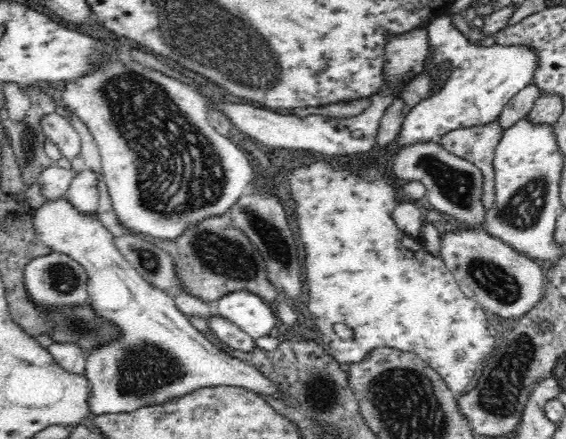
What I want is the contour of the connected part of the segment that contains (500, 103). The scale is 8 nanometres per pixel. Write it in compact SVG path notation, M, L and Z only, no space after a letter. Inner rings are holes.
M433 17L426 26L428 31L431 61L436 64L450 62L453 69L446 77L438 92L422 99L403 118L396 146L416 142L440 142L440 138L451 130L462 127L479 127L498 121L511 98L532 82L536 53L526 47L476 47L469 43L469 31L459 30L450 21L450 17Z

